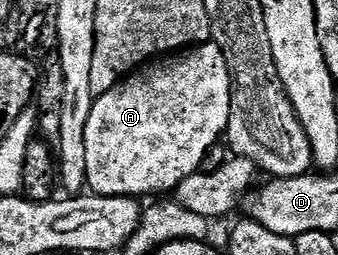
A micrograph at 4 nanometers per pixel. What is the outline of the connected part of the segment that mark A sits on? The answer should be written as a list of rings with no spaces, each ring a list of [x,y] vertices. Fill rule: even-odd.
[[[214,41],[202,42],[198,46],[190,46],[179,52],[173,52],[167,56],[161,56],[135,70],[131,74],[127,75],[119,84],[116,85],[113,90],[106,92],[105,94],[99,95],[93,101],[92,111],[90,112],[90,120],[86,120],[86,176],[88,177],[87,189],[93,194],[101,194],[102,196],[122,196],[123,198],[130,198],[133,196],[141,196],[140,194],[156,194],[152,196],[160,196],[163,190],[168,190],[168,192],[175,191],[178,184],[182,184],[182,180],[186,180],[186,176],[195,174],[199,170],[202,164],[203,158],[206,156],[210,148],[221,141],[222,135],[227,131],[228,121],[230,120],[230,100],[232,99],[232,73],[228,70],[228,65],[226,64],[226,56],[222,56],[222,48],[218,48],[218,44]]]

